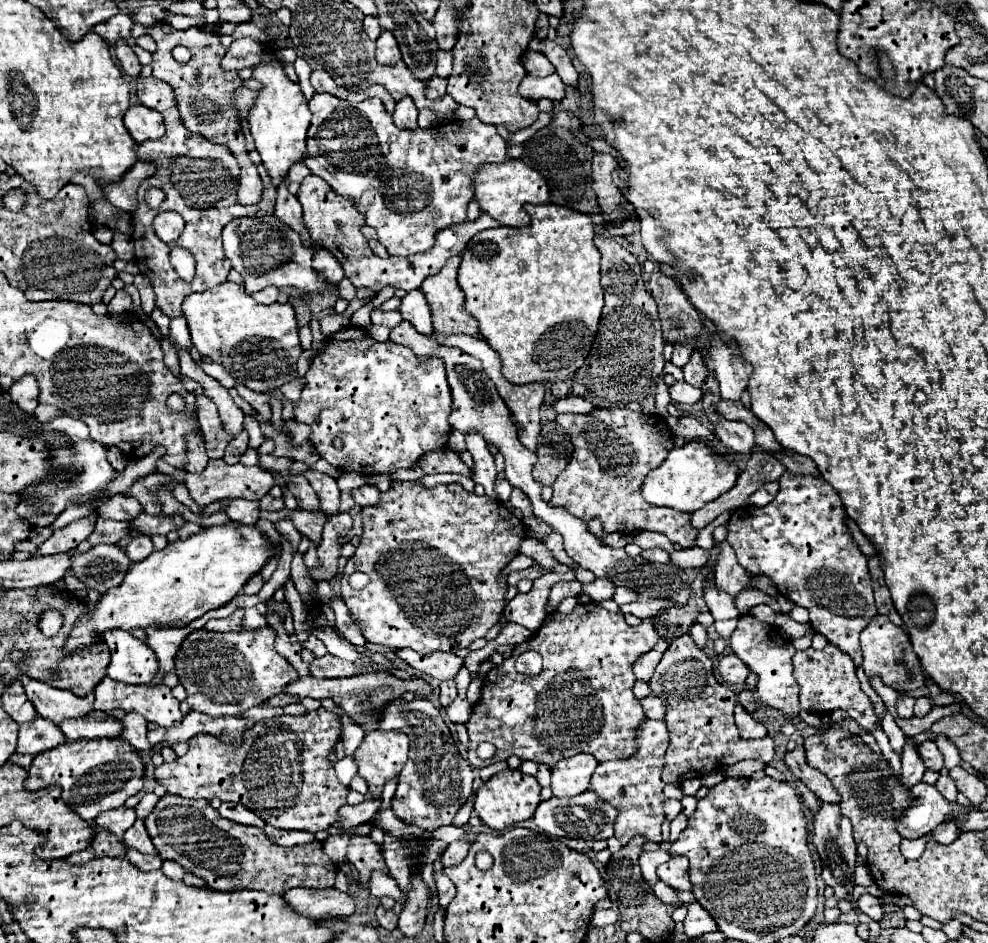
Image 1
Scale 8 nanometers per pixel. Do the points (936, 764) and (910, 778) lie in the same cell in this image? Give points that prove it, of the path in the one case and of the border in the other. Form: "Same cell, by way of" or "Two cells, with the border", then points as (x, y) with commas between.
Two cells, with the border (919, 746), (917, 748), (917, 752), (920, 753), (921, 760), (924, 760), (925, 768), (927, 768)

